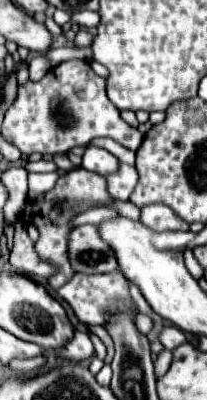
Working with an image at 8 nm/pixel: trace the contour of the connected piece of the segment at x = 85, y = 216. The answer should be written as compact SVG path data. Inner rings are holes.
M99 207L95 209L88 210L79 216L72 219L72 224L77 227L87 223L97 225L101 219L109 219L109 215L117 215L115 211L111 209L105 209L105 207Z

